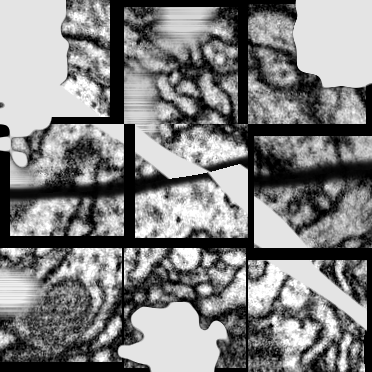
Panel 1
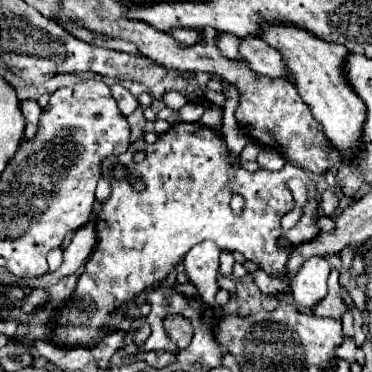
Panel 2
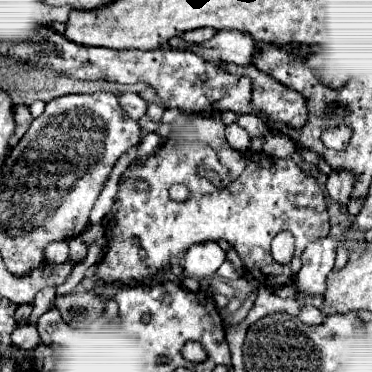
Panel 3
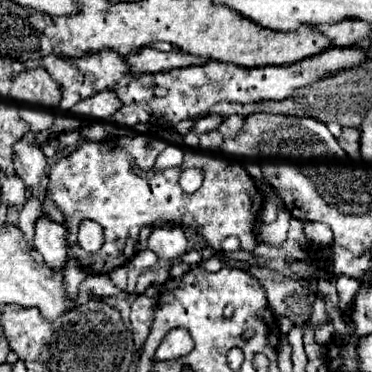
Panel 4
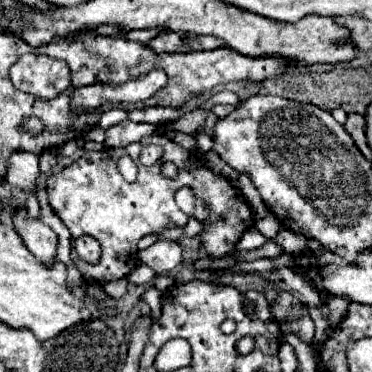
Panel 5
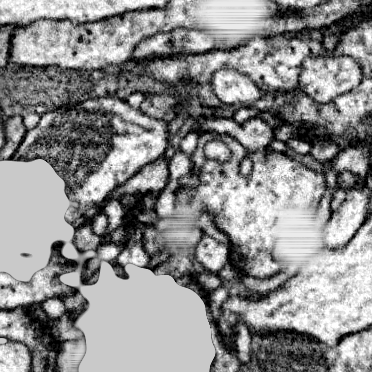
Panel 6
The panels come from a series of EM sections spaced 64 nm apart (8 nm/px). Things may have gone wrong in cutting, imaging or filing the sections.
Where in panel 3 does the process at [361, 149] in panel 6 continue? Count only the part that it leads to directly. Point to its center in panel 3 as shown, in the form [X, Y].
[339, 185]

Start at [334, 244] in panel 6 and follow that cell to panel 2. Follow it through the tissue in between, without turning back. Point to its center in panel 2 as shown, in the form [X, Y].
[310, 288]

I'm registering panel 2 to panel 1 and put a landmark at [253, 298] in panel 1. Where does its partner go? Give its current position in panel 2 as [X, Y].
[270, 291]

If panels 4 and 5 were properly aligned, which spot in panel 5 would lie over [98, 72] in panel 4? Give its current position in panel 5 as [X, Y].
[100, 57]

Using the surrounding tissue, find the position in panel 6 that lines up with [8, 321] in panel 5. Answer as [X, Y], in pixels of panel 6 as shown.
[363, 321]

